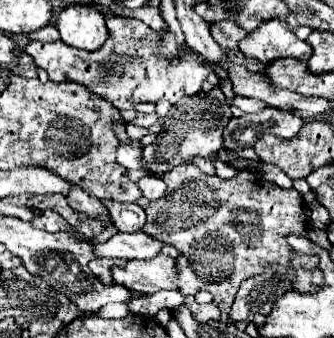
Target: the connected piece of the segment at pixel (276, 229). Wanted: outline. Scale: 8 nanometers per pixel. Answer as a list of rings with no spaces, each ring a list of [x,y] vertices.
[[[184,164],[164,174],[162,180],[168,186],[166,194],[160,200],[150,202],[150,206],[144,210],[146,224],[142,232],[148,236],[156,236],[156,240],[174,246],[180,252],[180,256],[176,258],[178,292],[182,296],[194,296],[200,290],[208,290],[214,296],[214,302],[220,306],[222,320],[226,322],[242,280],[264,272],[266,264],[270,262],[288,262],[288,254],[292,252],[292,248],[286,242],[286,234],[306,232],[306,208],[302,204],[302,196],[294,188],[282,190],[276,184],[266,182],[260,172],[250,170],[242,170],[232,180],[222,180],[218,176],[202,174],[200,168],[196,168],[194,164]]]

